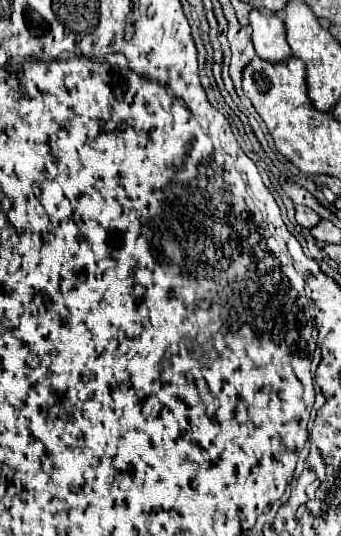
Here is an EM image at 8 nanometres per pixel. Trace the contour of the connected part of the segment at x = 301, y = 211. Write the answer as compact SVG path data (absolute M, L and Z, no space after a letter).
M295 206L295 220L303 228L313 228L321 218L311 208L307 208L307 206Z

